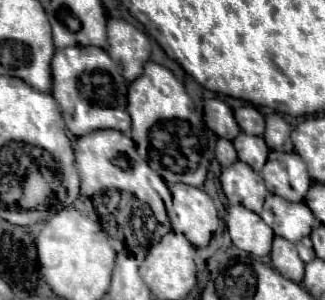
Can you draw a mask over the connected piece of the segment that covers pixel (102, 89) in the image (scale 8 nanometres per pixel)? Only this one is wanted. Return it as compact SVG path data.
M79 46L59 50L53 56L51 72L53 72L51 94L63 110L65 126L75 136L85 136L99 128L113 128L121 132L129 130L131 120L125 110L127 84L125 84L125 78L117 72L117 64L109 58L105 50L93 48L93 46L89 46L87 50L81 50Z

